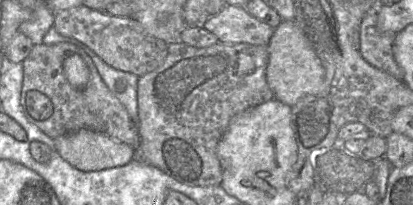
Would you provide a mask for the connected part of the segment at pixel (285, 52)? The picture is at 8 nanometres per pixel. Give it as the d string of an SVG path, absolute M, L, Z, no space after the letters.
M295 20L282 21L268 44L266 81L274 99L293 107L300 99L323 88L324 68Z

